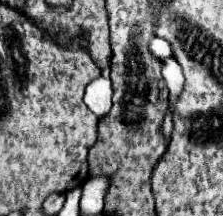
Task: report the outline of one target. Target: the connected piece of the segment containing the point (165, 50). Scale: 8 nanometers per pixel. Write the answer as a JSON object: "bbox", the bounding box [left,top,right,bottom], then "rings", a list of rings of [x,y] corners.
{"bbox":[150,37,176,63],"rings":[[[156,37],[156,39],[150,43],[150,51],[152,51],[156,57],[162,57],[162,61],[166,61],[168,57],[172,59],[172,63],[176,61],[170,41],[166,41],[166,39],[162,39],[162,37]]]}

